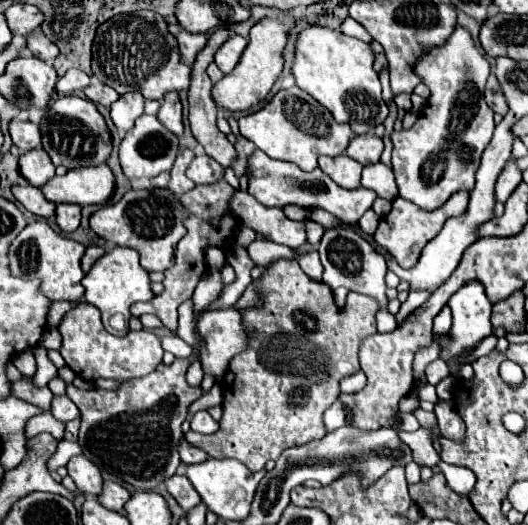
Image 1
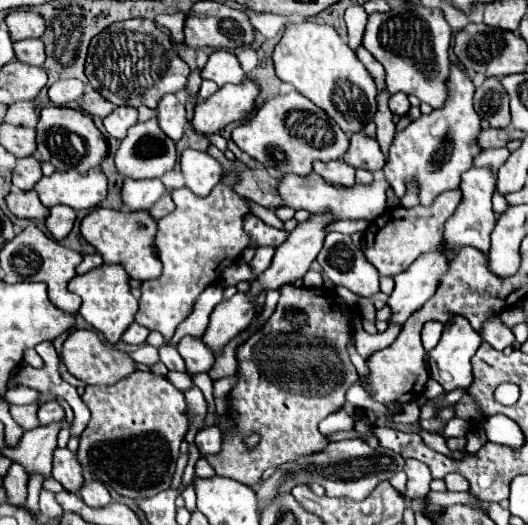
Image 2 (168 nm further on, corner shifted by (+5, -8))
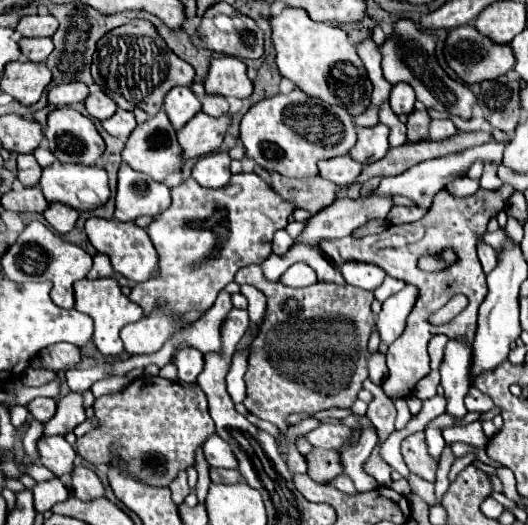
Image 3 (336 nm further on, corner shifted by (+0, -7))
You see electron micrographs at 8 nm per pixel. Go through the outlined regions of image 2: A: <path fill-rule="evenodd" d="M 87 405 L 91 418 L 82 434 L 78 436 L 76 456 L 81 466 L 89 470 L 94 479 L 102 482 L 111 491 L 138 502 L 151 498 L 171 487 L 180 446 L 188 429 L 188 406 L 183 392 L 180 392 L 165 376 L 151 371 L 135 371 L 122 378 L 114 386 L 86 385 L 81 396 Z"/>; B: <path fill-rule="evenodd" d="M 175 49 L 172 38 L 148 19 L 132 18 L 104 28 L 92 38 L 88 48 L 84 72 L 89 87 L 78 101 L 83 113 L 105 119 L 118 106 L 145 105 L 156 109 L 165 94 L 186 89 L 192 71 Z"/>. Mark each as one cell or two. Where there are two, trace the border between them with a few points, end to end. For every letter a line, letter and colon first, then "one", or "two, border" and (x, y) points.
A: one
B: two, border (88, 87), (96, 89), (116, 106)

